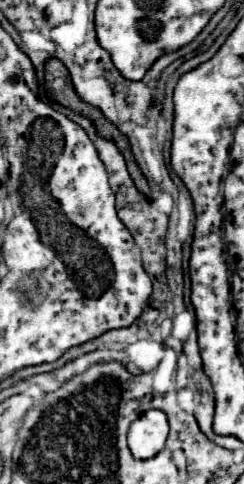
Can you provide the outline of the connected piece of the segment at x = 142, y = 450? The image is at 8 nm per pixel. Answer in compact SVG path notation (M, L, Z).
M148 410L130 424L128 446L134 458L156 456L168 438L168 420L162 410Z

